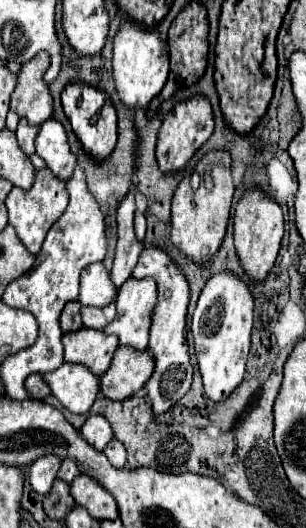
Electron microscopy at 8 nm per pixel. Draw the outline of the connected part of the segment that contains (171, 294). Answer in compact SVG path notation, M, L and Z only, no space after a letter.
M144 248L138 264L134 268L136 278L154 278L158 284L158 302L152 310L152 324L150 324L150 344L148 352L154 358L154 372L144 386L148 392L148 400L152 404L152 412L164 414L172 410L178 400L190 390L192 384L192 364L188 356L186 344L186 310L188 310L188 284L176 264L168 258L164 250L158 248Z

